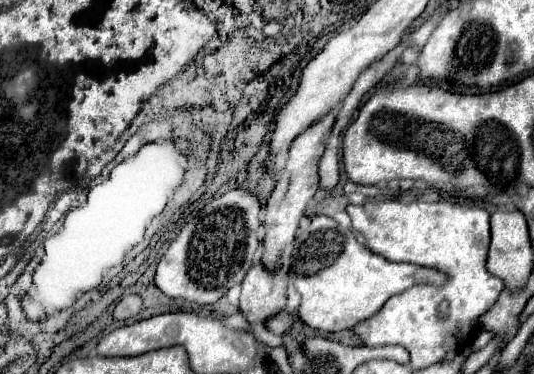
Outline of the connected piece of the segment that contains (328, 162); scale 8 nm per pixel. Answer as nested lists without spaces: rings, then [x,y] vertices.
[[[327,145],[321,163],[319,163],[319,175],[321,175],[321,189],[333,191],[337,181],[339,181],[339,157],[337,157],[337,147]]]

